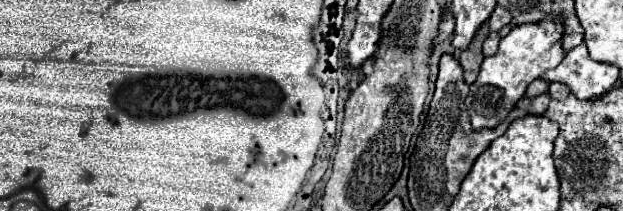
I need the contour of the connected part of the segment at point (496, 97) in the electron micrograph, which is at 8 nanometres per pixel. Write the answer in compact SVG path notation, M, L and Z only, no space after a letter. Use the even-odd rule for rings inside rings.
M545 17L539 23L517 25L511 29L507 37L501 39L499 51L493 57L485 57L485 61L481 63L481 71L475 83L471 83L471 91L467 95L467 111L475 131L483 127L493 129L499 123L503 123L509 111L515 107L515 103L523 97L527 85L539 79L547 69L553 69L561 63L563 59L561 35L563 35L561 21Z

